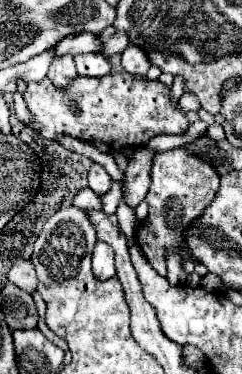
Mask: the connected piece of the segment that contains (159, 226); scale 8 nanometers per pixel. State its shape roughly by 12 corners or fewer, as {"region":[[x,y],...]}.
{"region":[[184,148],[154,156],[136,246],[166,276],[166,252],[216,198],[220,178]]}

